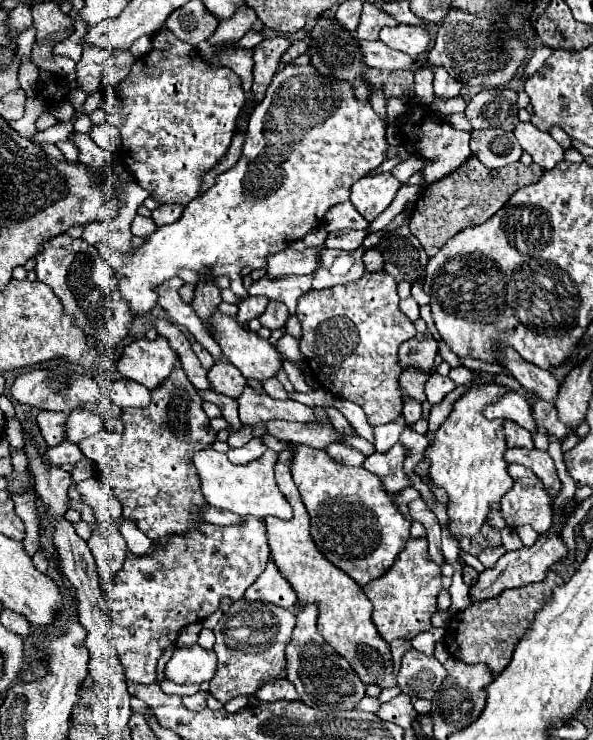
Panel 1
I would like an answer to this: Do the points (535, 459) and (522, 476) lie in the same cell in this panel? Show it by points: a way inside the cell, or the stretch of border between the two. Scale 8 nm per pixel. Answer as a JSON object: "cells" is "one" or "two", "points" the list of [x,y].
{"cells":"two","points":[[508,464],[517,463],[528,466],[537,475],[537,478],[540,478],[541,484],[548,491],[549,498],[552,499]]}

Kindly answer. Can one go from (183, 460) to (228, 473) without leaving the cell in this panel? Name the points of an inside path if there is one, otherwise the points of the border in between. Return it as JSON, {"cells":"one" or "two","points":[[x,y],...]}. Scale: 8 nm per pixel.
{"cells":"two","points":[[208,505],[208,502],[204,499],[201,490],[201,481],[198,479],[198,472],[193,462],[193,456],[198,451],[207,449],[211,446]]}

